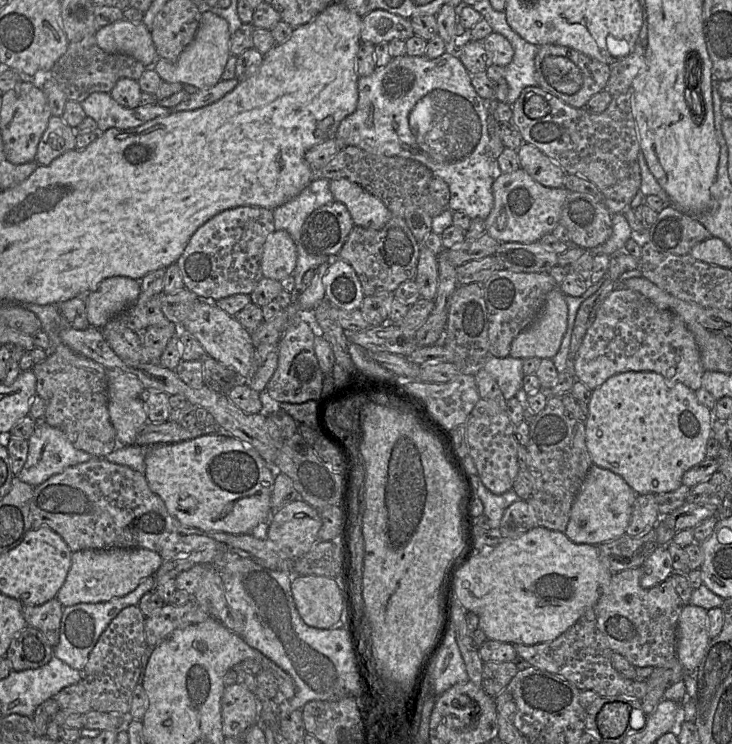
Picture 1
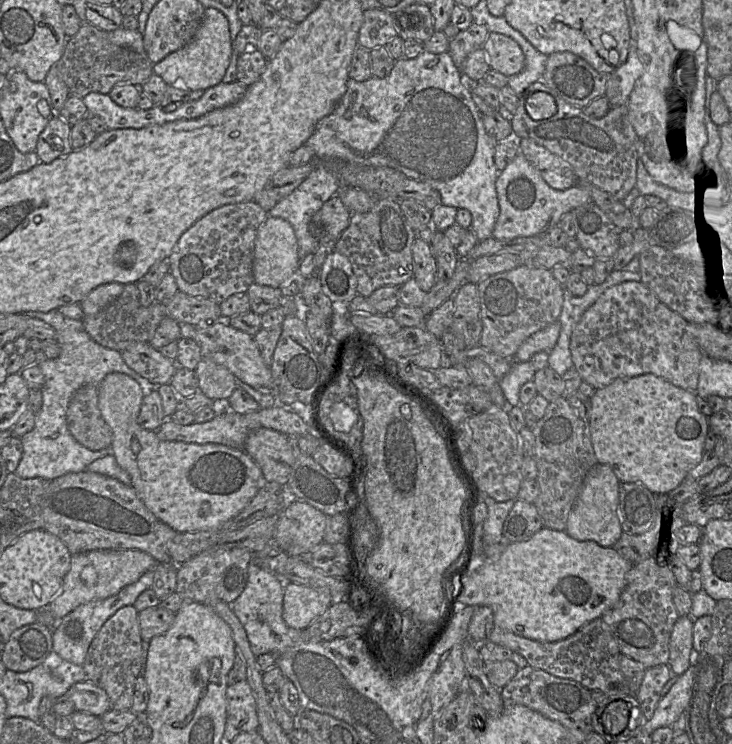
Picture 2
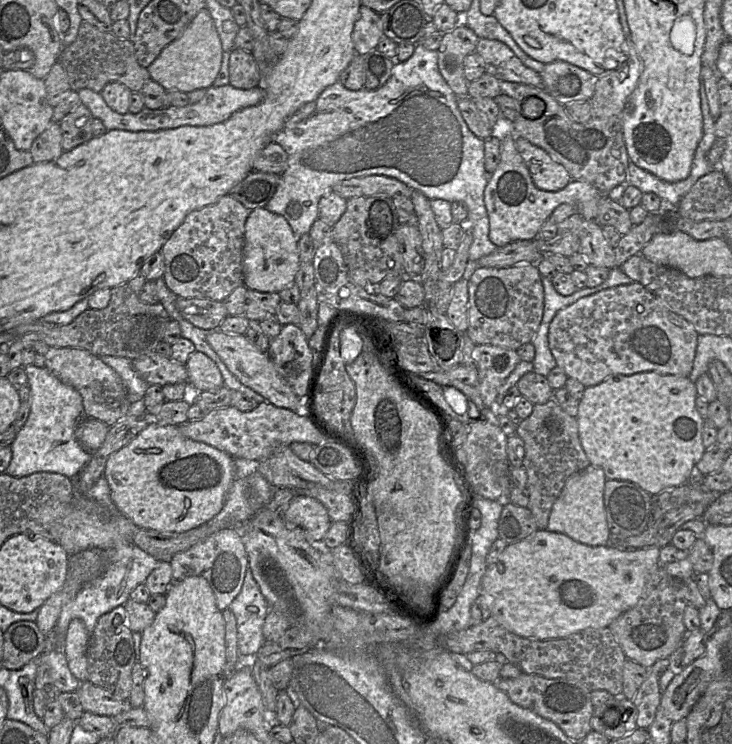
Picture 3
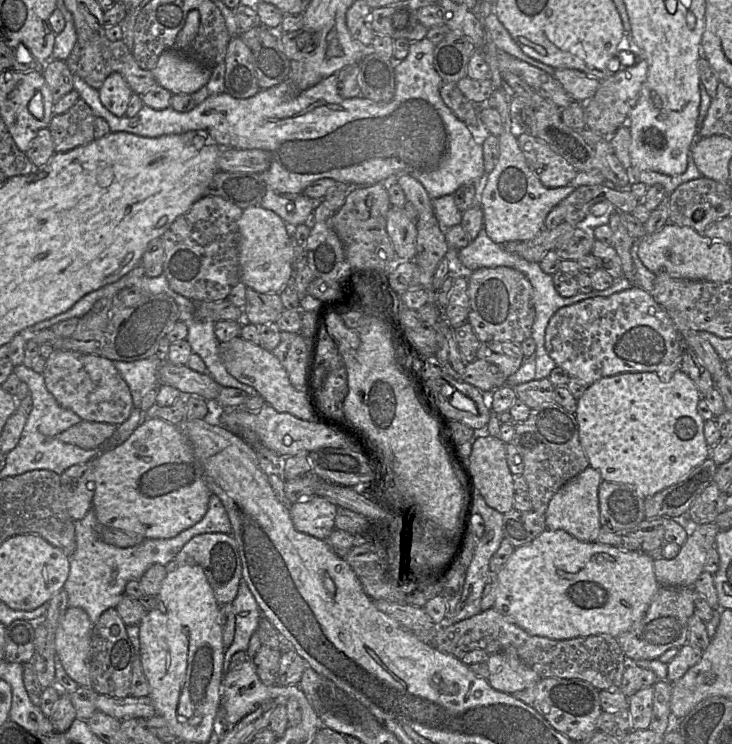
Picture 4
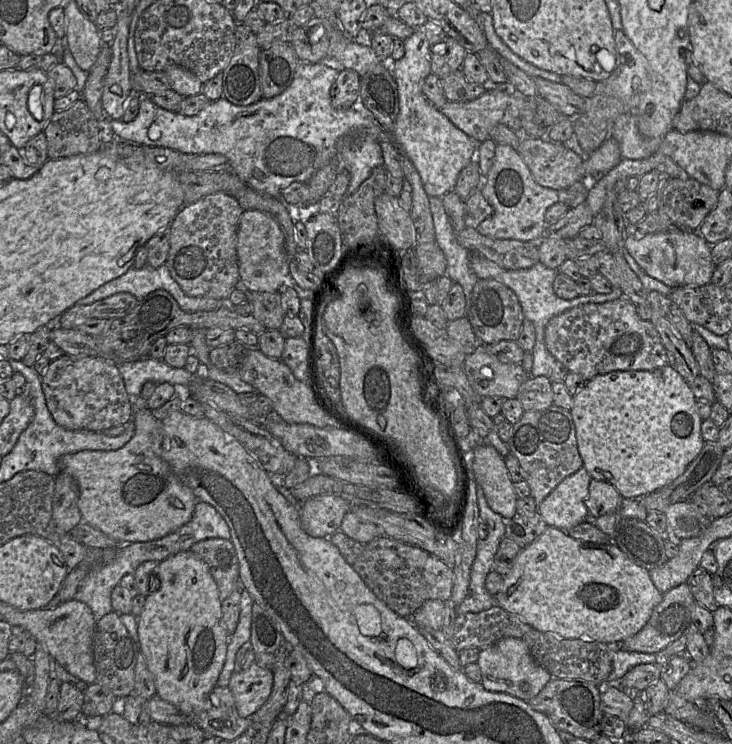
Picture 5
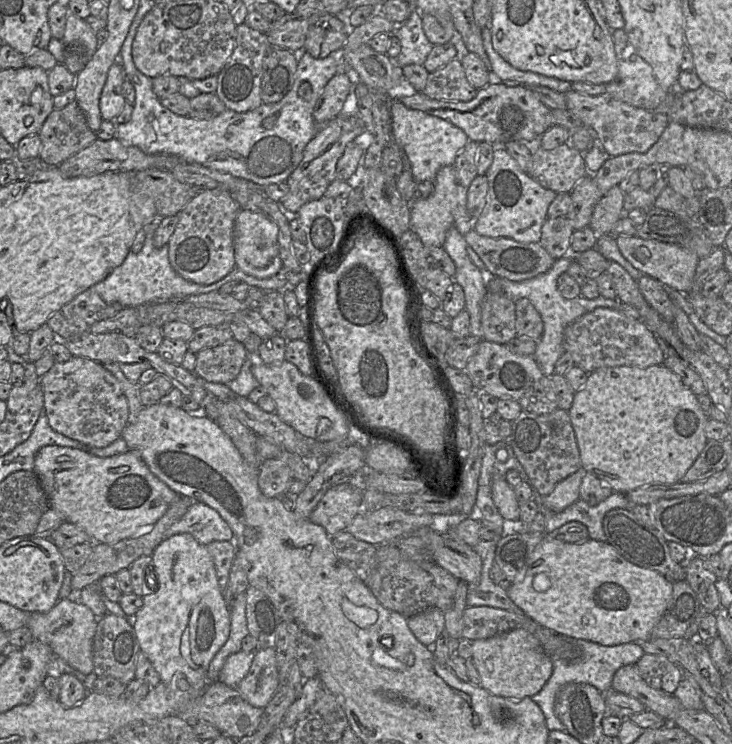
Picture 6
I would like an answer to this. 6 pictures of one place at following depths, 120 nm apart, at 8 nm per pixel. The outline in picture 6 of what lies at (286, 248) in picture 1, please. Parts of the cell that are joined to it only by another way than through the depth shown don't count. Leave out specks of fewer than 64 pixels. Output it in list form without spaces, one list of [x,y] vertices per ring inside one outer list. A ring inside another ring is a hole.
[[[240,210],[234,225],[234,252],[236,266],[247,275],[267,279],[283,268],[278,244],[278,226],[260,213]]]

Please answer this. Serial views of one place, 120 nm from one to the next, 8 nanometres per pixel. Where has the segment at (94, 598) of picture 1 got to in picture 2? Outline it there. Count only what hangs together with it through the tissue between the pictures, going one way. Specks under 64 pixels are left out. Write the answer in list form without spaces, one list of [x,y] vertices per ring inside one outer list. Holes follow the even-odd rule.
[[[94,550],[74,554],[61,589],[48,609],[57,621],[61,620],[82,604],[117,594],[123,587],[136,582],[146,571],[154,569],[157,564],[151,555],[140,550]]]

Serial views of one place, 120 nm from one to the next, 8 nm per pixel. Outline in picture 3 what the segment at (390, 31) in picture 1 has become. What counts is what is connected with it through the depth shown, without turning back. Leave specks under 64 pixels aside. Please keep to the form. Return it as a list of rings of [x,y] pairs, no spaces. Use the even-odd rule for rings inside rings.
[[[361,5],[352,33],[356,54],[365,55],[375,50],[383,36],[380,14]]]

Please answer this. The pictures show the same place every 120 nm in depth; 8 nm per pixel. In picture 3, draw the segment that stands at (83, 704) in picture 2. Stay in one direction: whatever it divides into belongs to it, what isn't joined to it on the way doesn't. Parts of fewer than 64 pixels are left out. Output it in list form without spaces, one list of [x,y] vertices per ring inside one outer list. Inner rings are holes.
[[[90,681],[82,682],[76,692],[85,712],[115,717],[132,708],[129,699],[114,696]]]

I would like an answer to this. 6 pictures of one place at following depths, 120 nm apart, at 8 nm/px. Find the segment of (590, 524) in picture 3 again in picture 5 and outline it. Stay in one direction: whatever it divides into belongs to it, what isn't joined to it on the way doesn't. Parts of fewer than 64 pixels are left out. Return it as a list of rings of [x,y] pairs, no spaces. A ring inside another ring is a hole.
[[[582,466],[564,478],[538,505],[537,512],[548,526],[568,532],[585,522],[589,514],[585,499],[592,477]]]

